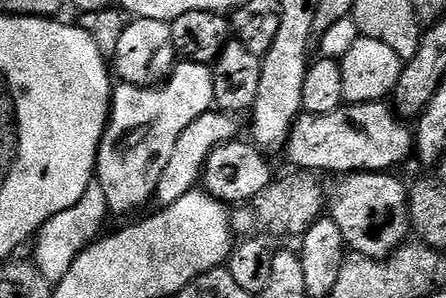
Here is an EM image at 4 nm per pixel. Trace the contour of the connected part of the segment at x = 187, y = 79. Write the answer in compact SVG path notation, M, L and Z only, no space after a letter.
M181 60L172 66L172 74L159 85L143 89L137 85L117 84L112 90L112 111L108 115L108 126L104 128L104 137L100 141L100 150L96 156L95 180L99 181L102 192L106 195L106 203L113 214L132 213L151 202L156 195L156 188L166 171L166 163L170 163L170 155L174 155L174 143L178 143L178 135L194 123L203 113L209 112L214 105L214 79L212 70L207 65L199 65L193 61Z

